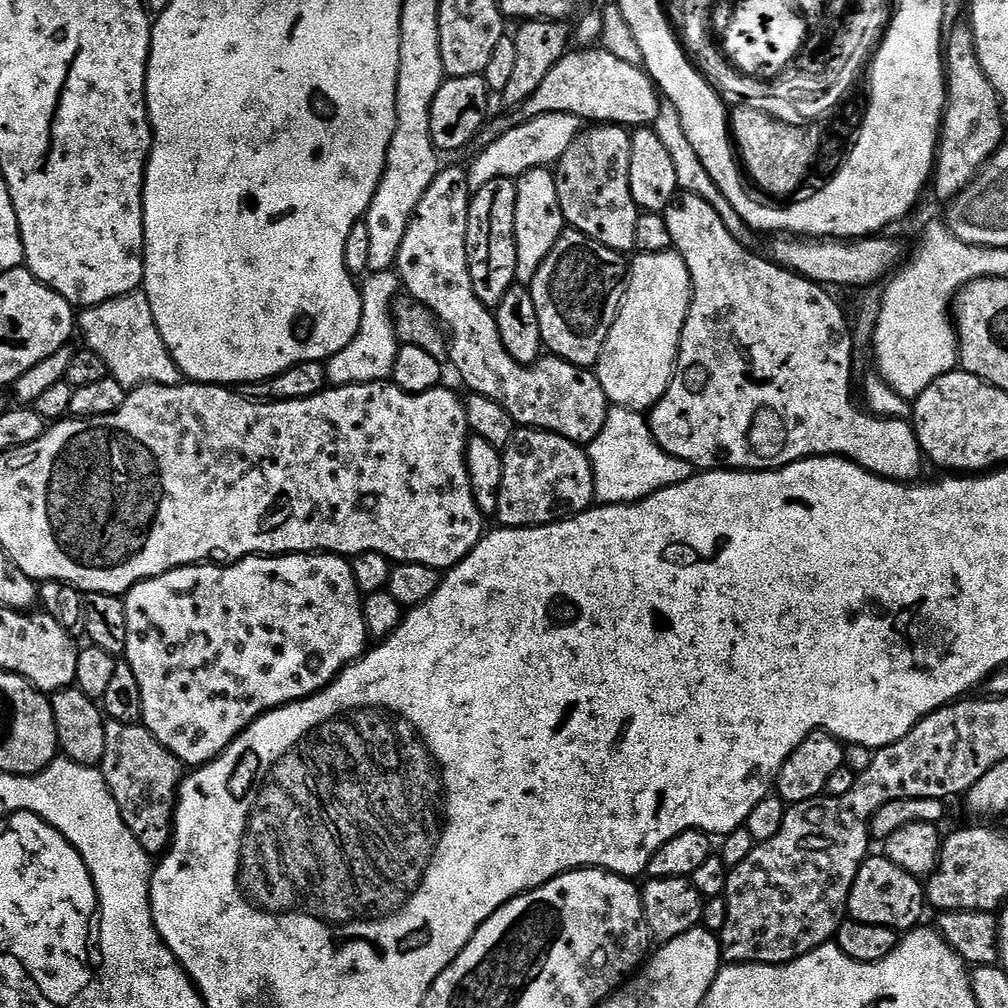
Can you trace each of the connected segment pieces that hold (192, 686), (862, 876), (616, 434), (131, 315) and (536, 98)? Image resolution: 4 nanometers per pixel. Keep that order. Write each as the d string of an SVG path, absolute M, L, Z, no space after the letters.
M285 554L283 556L246 556L242 560L225 563L225 568L215 568L215 563L201 562L199 564L189 564L186 568L175 568L161 576L155 576L149 580L142 580L133 586L123 597L126 606L126 650L124 656L126 662L130 666L130 670L134 670L134 675L138 677L138 687L142 689L142 710L144 711L144 719L142 721L144 727L150 730L150 734L154 734L154 738L158 738L158 742L162 742L162 746L166 746L166 750L170 750L180 763L185 766L199 766L201 764L209 764L215 756L221 756L230 746L230 742L234 742L234 738L240 735L249 724L254 723L259 716L266 712L271 712L273 708L281 708L284 704L292 704L296 700L305 700L308 696L313 696L316 692L320 692L326 685L332 683L348 665L360 659L364 655L370 644L370 637L366 630L366 622L364 621L364 602L360 587L354 582L354 574L352 573L352 565L343 556L333 556L331 554Z
M882 854L869 855L863 866L854 878L854 886L848 895L847 915L858 922L866 922L870 926L886 926L894 929L898 934L903 934L919 925L926 909L926 888L917 877L906 874L894 862L890 862Z
M609 407L606 426L602 426L602 434L598 434L598 438L594 438L592 443L587 445L586 451L592 463L596 500L601 505L636 504L663 488L678 486L694 475L690 462L682 458L674 458L669 452L662 450L662 446L656 444L656 439L652 436L651 423L646 419L645 413L635 412L629 408Z
M142 290L83 309L78 316L78 332L84 335L86 347L106 362L109 377L126 390L144 384L170 386L181 383L180 367L174 362L166 342L162 342L162 334L158 334L154 310L150 310L150 302Z
M601 46L584 47L588 48L581 52L565 51L554 70L542 78L542 86L520 105L518 115L524 120L536 120L539 116L577 116L588 120L584 122L619 124L632 130L652 126L662 107L662 96L647 71L641 65L622 62Z

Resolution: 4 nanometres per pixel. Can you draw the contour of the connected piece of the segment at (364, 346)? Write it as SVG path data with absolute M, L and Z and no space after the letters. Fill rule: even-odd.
M392 270L373 272L364 282L365 284L362 284L360 288L362 322L358 326L358 334L354 334L350 346L346 346L338 354L329 356L326 361L328 382L332 386L378 384L387 381L394 370L394 358L398 354L401 343L396 339L392 321L392 305L402 285L397 273Z

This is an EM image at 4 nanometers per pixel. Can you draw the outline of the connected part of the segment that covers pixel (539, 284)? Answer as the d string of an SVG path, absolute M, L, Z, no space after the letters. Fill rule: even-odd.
M564 231L558 242L554 242L554 250L550 250L546 262L542 262L530 285L534 306L538 310L538 326L542 326L545 349L574 366L595 369L606 342L606 334L610 334L610 326L614 326L614 318L618 314L620 303L624 301L629 271L629 261L621 253L594 242L581 232Z

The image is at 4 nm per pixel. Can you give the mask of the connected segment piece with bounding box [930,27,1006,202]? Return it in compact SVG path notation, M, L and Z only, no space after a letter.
M964 27L950 32L942 44L946 69L946 99L940 143L934 161L934 175L930 180L930 188L936 191L937 198L944 200L943 202L955 200L957 194L978 175L987 160L1006 140L1006 113L1000 108L1000 95L976 61L971 31Z

